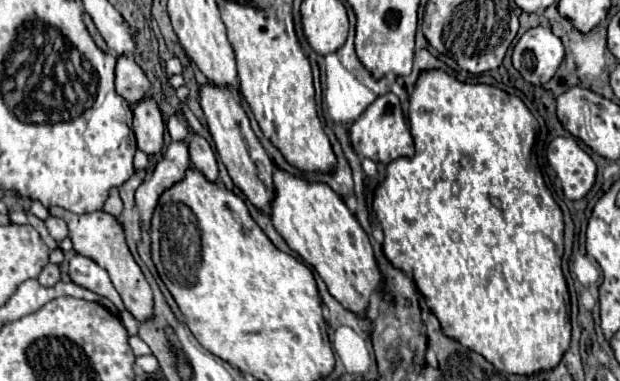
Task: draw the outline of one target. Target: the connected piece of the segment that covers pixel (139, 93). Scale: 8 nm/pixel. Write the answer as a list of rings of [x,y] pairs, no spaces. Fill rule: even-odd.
[[[125,56],[125,58],[117,58],[115,88],[117,88],[117,94],[121,94],[129,104],[137,104],[145,96],[149,96],[151,84],[143,74],[143,70],[137,66],[137,62]]]

